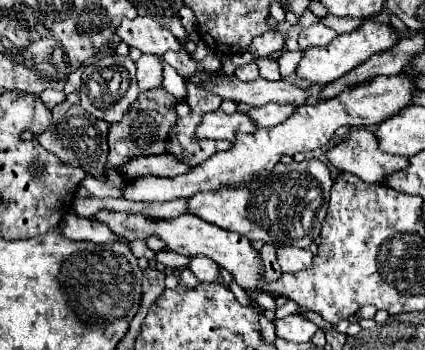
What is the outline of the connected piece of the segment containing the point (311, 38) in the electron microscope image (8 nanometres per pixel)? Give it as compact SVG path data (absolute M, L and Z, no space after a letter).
M318 22L318 24L312 24L308 28L302 28L298 44L300 44L300 50L306 50L308 46L326 46L336 36L338 36L336 30L332 30L332 28L324 26L322 22Z

